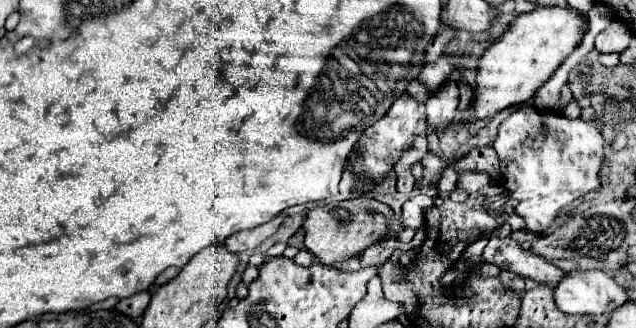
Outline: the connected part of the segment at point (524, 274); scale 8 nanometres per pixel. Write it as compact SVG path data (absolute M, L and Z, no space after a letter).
M489 238L489 244L483 250L483 258L501 270L509 270L521 278L531 278L539 284L555 286L555 282L563 278L563 270L547 264L541 256L523 250L511 238Z

